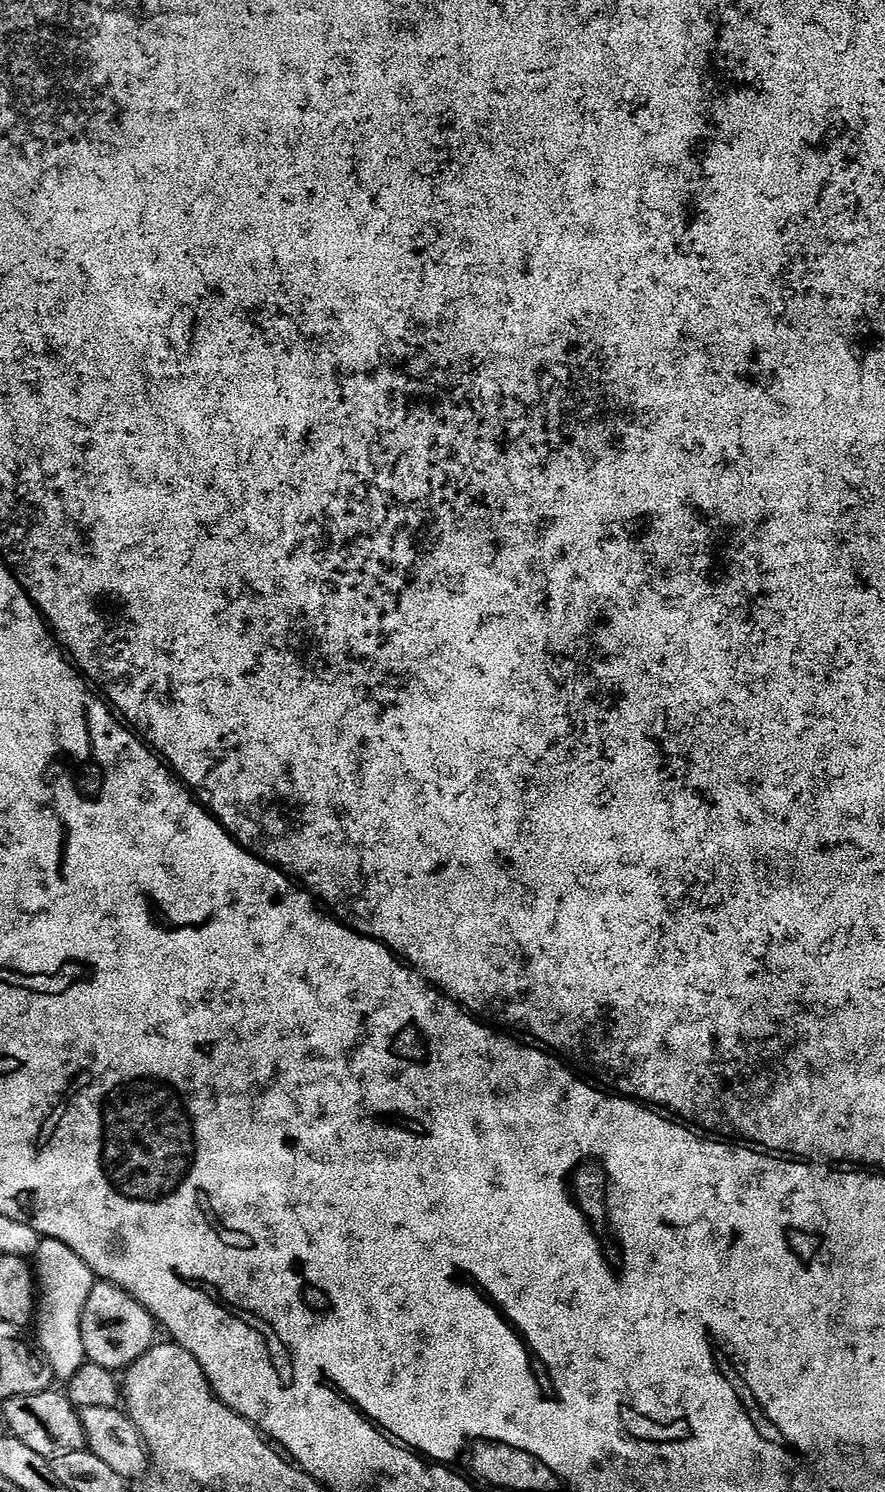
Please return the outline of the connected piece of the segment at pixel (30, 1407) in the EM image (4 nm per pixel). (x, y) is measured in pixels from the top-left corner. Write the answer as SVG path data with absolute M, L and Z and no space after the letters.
M56 1390L15 1396L3 1401L4 1420L8 1423L7 1431L18 1438L34 1454L42 1454L49 1458L83 1452L87 1449L86 1434L82 1430L82 1422L78 1409L68 1401L67 1395L56 1393Z

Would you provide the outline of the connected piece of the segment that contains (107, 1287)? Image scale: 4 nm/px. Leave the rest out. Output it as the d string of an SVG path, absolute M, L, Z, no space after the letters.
M98 1282L90 1290L82 1314L82 1342L84 1355L91 1363L113 1370L126 1370L152 1347L157 1339L156 1332L158 1325L150 1313L115 1284Z

